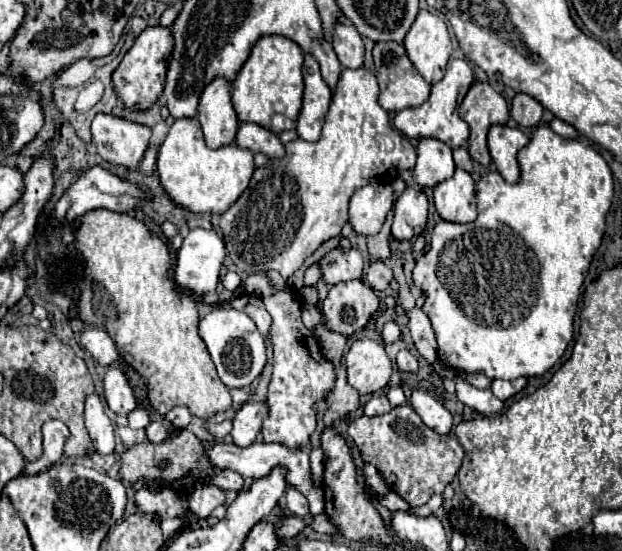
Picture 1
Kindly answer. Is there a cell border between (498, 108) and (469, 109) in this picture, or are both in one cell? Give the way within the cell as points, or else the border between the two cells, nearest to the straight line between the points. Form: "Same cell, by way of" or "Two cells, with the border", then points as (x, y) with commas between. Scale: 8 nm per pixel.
Same cell, by way of (483, 106)

